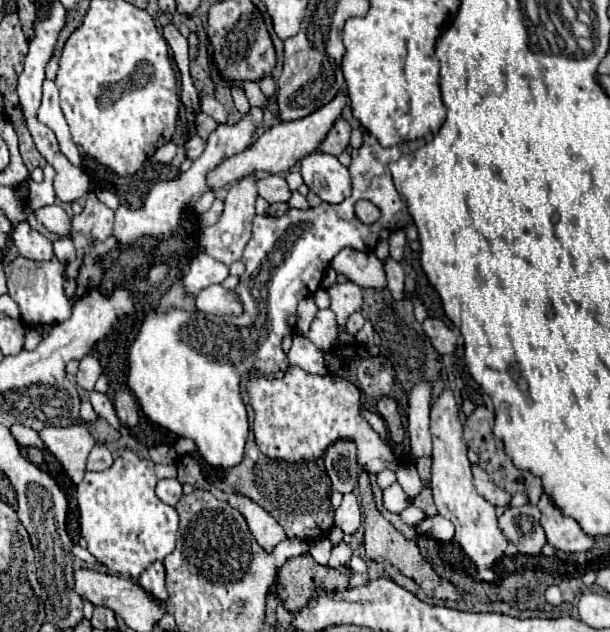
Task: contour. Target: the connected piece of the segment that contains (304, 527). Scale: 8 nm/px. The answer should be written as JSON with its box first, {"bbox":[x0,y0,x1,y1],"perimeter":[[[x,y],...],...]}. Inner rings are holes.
{"bbox":[221,434,333,540],"perimeter":[[[249,434],[243,462],[231,470],[227,470],[221,480],[223,492],[237,492],[251,498],[255,504],[265,508],[287,532],[289,538],[299,540],[321,540],[329,534],[333,526],[333,508],[329,502],[331,482],[325,472],[323,458],[309,462],[285,462],[285,460],[267,460],[265,454],[257,448],[253,434]]]}

